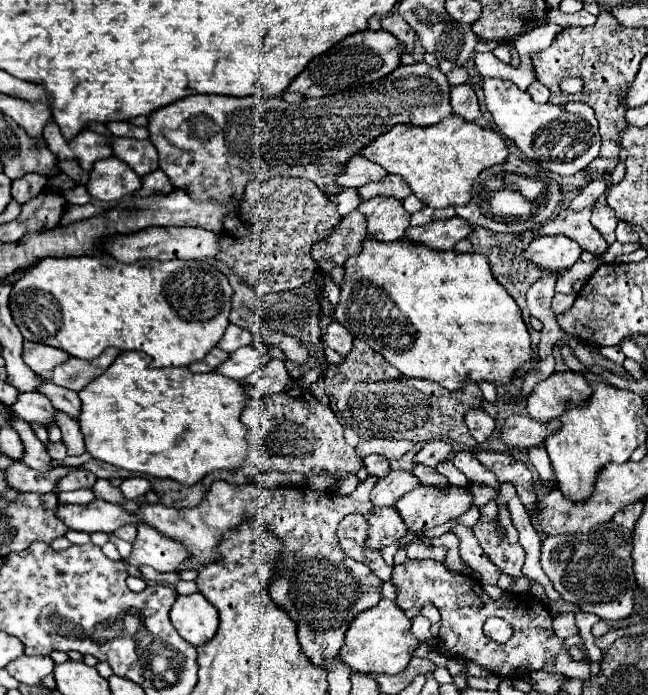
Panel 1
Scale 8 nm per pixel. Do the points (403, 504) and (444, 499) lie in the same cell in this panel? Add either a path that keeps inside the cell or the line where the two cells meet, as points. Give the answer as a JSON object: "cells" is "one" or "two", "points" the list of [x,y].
{"cells":"one","points":[[424,504]]}

